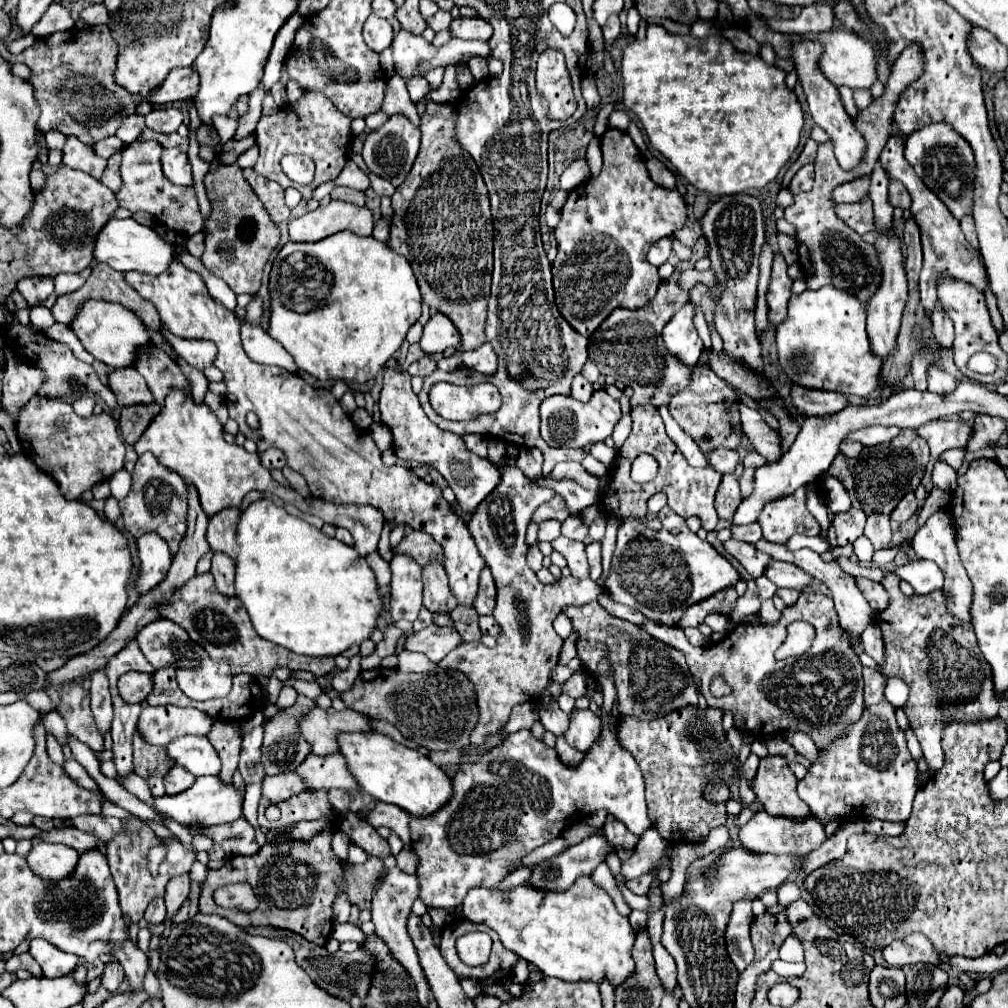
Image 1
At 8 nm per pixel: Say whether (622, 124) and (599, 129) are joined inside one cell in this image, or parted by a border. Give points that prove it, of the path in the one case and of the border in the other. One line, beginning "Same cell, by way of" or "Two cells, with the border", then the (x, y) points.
Two cells, with the border (610, 128), (610, 123), (608, 123), (608, 121), (610, 120), (610, 115), (612, 114), (612, 111), (614, 111), (617, 106)

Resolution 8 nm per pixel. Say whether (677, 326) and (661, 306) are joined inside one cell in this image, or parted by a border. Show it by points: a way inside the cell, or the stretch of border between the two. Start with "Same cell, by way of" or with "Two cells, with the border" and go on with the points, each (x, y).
Two cells, with the border (690, 302), (664, 325), (661, 336), (669, 356), (674, 356), (681, 364), (691, 368)

